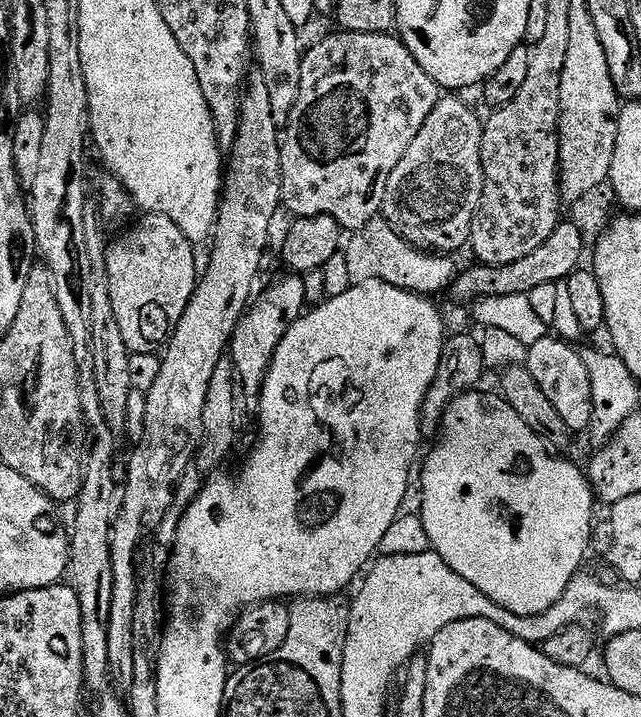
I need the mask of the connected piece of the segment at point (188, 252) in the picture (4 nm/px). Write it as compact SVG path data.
M145 213L141 215L141 220L137 219L131 225L132 232L128 232L125 236L120 236L116 241L109 243L106 248L106 270L108 271L108 289L110 290L110 302L114 302L114 318L118 318L118 327L122 330L122 338L126 338L126 346L131 353L145 352L145 353L159 353L161 349L167 345L172 332L176 329L178 322L185 313L186 306L189 305L189 300L193 296L196 289L196 282L200 277L199 267L196 268L196 251L195 245L190 241L178 226L174 225L172 219L160 213Z

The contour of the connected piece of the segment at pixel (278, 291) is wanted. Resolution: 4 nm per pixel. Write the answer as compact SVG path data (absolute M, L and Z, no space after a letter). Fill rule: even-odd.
M284 274L281 280L274 281L261 296L259 293L255 297L254 303L238 322L232 335L230 359L243 391L245 388L252 394L260 393L274 358L274 350L278 350L278 342L286 338L286 330L290 330L290 326L294 326L294 322L298 322L298 318L304 315L308 300L303 280L300 274Z

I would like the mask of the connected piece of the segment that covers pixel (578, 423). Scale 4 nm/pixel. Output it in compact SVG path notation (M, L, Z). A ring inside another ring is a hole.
M549 334L538 342L528 345L528 372L534 374L538 386L546 393L546 398L554 402L562 422L566 422L569 433L588 430L591 426L591 415L594 411L594 399L591 398L589 371L582 362L579 351L569 341L561 340Z

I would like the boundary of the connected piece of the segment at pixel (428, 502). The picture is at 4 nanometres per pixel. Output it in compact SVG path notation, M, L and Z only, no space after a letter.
M480 390L462 394L448 407L444 423L440 425L439 440L433 443L431 448L432 453L429 454L428 461L424 464L424 473L420 476L420 509L418 509L422 526L426 526L426 538L430 538L432 543L431 551L439 554L442 562L446 562L446 566L450 566L454 574L462 574L462 578L466 578L470 586L478 586L478 590L482 590L486 598L498 602L498 606L510 610L510 614L537 616L550 610L550 606L554 606L554 602L558 602L558 598L566 594L566 586L570 586L576 573L581 571L583 564L580 563L583 562L584 555L588 556L590 552L589 544L594 527L592 511L598 508L598 501L592 491L592 481L588 479L585 469L581 465L579 468L578 465L571 464L568 460L559 460L558 457L551 456L556 454L549 451L540 436L534 434L530 426L526 426L526 422L522 422L514 406L510 406L499 394L483 396Z

